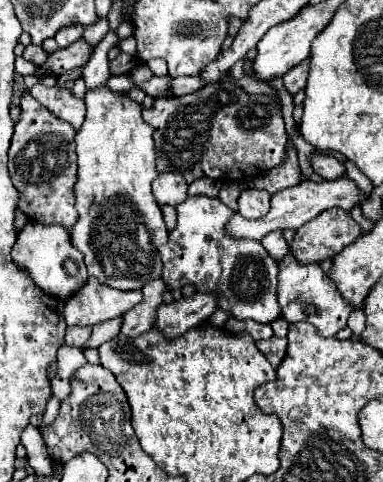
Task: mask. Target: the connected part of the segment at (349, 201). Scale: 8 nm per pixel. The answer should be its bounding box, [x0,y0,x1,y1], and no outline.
[226,178,366,240]

